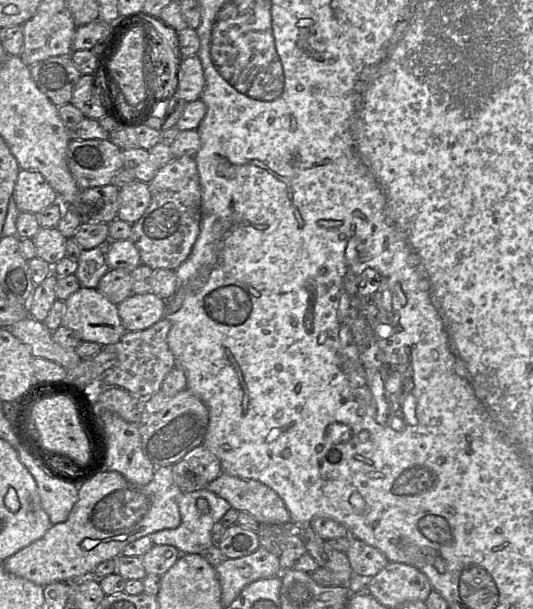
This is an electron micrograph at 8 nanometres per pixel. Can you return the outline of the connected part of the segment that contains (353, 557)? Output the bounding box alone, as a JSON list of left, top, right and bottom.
[345,538,389,577]

